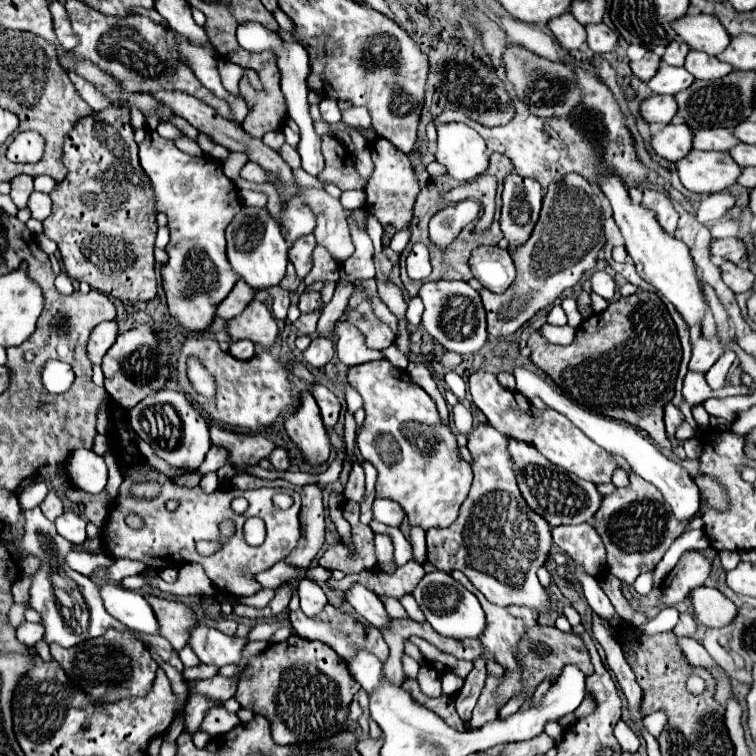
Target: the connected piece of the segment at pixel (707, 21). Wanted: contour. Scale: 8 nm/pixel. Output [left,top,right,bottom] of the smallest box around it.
[672,14,730,56]

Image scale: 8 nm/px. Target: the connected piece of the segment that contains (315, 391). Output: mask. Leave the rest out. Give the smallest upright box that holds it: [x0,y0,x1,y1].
[312,384,340,430]

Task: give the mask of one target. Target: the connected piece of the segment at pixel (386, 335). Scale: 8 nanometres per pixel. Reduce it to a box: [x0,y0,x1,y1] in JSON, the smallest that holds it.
[348,288,396,350]

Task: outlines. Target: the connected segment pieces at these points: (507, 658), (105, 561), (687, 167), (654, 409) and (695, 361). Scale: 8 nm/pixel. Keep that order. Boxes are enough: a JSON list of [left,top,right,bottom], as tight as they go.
[[452,570,538,704],[66,552,114,576],[676,150,742,194],[528,290,682,450],[690,334,724,372]]

